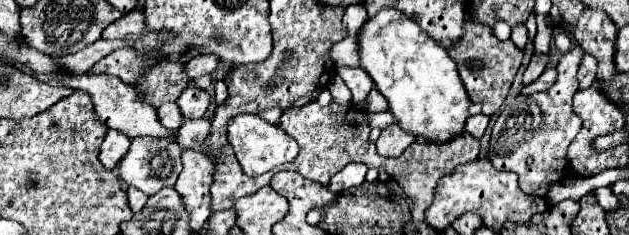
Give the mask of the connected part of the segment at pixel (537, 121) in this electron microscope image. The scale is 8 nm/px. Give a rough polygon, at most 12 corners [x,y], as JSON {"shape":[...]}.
{"shape":[[575,45],[557,83],[503,107],[489,141],[495,169],[545,197],[567,177],[573,111]]}

